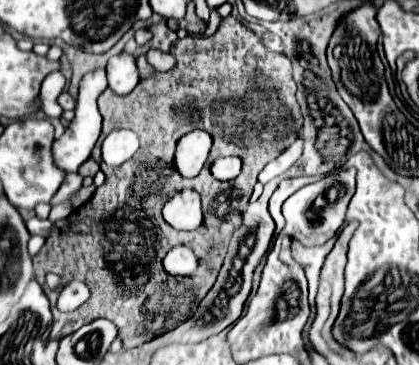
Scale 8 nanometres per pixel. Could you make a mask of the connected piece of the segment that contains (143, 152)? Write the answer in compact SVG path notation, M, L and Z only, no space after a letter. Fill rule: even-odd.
M223 17L219 23L219 29L211 37L185 37L177 39L171 45L171 55L175 49L175 59L177 65L167 71L159 73L155 71L149 77L143 77L139 85L129 93L129 95L115 95L111 89L107 89L99 97L99 111L103 115L103 133L99 141L105 139L107 133L113 129L131 129L139 135L141 147L139 151L125 161L119 167L109 167L101 161L101 143L95 145L93 149L93 159L101 163L101 171L105 173L105 183L97 187L93 197L81 205L73 215L69 215L63 221L53 223L51 235L47 237L45 245L41 251L33 257L35 265L35 279L43 287L45 295L51 301L51 313L53 313L53 331L51 339L61 339L79 327L105 317L115 323L119 337L123 341L123 347L131 349L137 347L159 333L165 333L173 327L177 327L181 321L189 319L199 301L207 295L207 291L213 287L217 273L223 265L223 257L229 247L229 239L233 231L241 225L241 215L249 203L249 197L253 193L253 185L257 183L259 171L275 157L279 157L299 135L299 129L303 127L303 115L299 111L299 103L295 99L297 85L291 75L291 61L283 53L273 53L269 51L263 43L261 37L253 31L249 31L245 25L241 25L233 17ZM193 129L203 129L211 133L213 137L213 149L211 149L211 159L207 161L205 169L199 173L195 179L183 179L173 165L173 155L175 155L175 145L177 141L193 131ZM227 155L237 155L243 159L243 169L239 177L231 181L217 181L211 173L211 161L217 157L227 157ZM191 187L203 195L203 211L205 211L205 221L199 229L195 231L173 231L161 215L161 207L173 197L177 191ZM175 245L189 245L191 249L197 251L197 257L201 261L201 277L193 279L193 283L177 283L175 277L167 275L165 269L161 267L161 261L169 249ZM51 271L61 277L61 285L69 283L71 279L79 279L89 285L91 297L85 301L79 309L73 313L61 313L55 307L59 289L49 289L45 285L45 273Z

